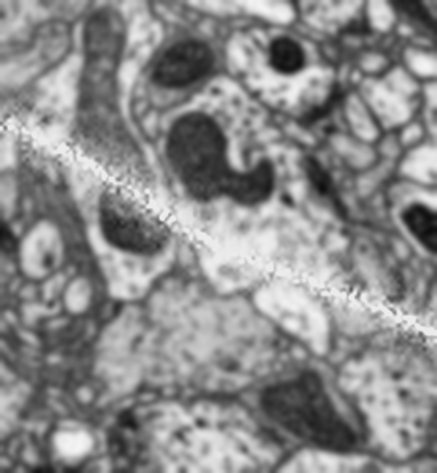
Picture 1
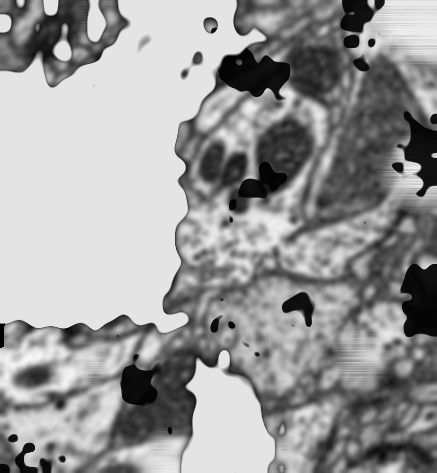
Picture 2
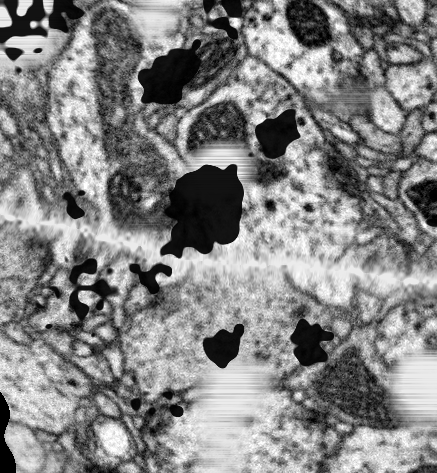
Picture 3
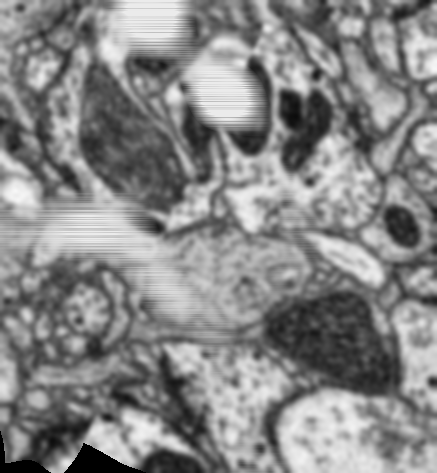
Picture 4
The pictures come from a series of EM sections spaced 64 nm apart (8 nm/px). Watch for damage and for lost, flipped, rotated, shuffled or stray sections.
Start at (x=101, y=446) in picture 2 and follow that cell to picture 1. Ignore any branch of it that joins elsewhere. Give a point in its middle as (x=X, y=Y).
(x=398, y=401)

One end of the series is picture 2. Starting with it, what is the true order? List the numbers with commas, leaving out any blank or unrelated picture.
2, 4, 1, 3

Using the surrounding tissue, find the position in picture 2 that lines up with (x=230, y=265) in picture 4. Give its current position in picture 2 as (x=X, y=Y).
(x=265, y=322)

